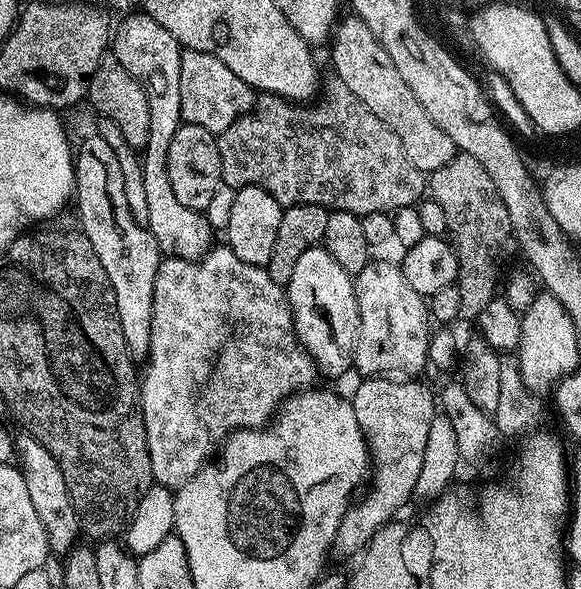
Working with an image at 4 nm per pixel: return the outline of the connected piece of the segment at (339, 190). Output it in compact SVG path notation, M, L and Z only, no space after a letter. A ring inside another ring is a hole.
M334 81L329 90L329 102L325 102L314 114L304 114L300 105L286 102L273 94L261 94L256 99L255 111L242 115L233 122L231 128L217 135L219 160L221 161L221 181L226 186L240 188L247 186L247 180L265 182L265 190L275 196L282 207L295 204L315 204L324 206L330 211L346 210L352 214L367 215L371 212L396 212L404 206L416 207L427 194L427 175L415 168L411 160L407 160L407 152L403 152L403 144L399 144L399 136L367 108L340 81ZM307 146L331 146L327 150L309 150ZM237 150L243 162L233 162L237 168L243 164L243 170L229 170L229 152ZM261 152L265 156L265 166L259 170Z

